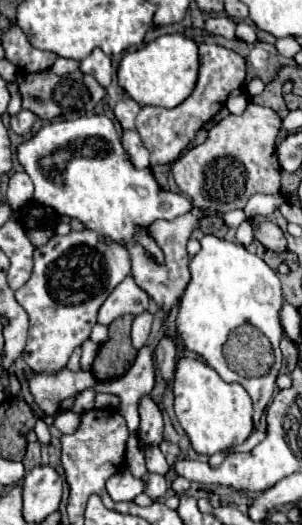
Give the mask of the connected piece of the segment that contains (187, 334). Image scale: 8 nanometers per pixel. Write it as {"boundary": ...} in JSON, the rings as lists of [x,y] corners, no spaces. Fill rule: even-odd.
{"boundary":[[[204,236],[200,240],[202,250],[190,260],[190,282],[180,300],[180,310],[176,316],[176,336],[184,342],[184,350],[194,352],[212,366],[224,382],[238,382],[246,388],[254,402],[254,422],[260,420],[264,408],[272,400],[272,390],[276,386],[276,374],[282,366],[280,349],[282,324],[278,308],[282,308],[282,290],[278,274],[256,254],[248,252],[238,242],[226,242],[216,236]],[[240,324],[252,324],[260,328],[274,346],[274,366],[270,374],[260,378],[242,378],[226,366],[222,356],[222,346],[228,334]]]}

